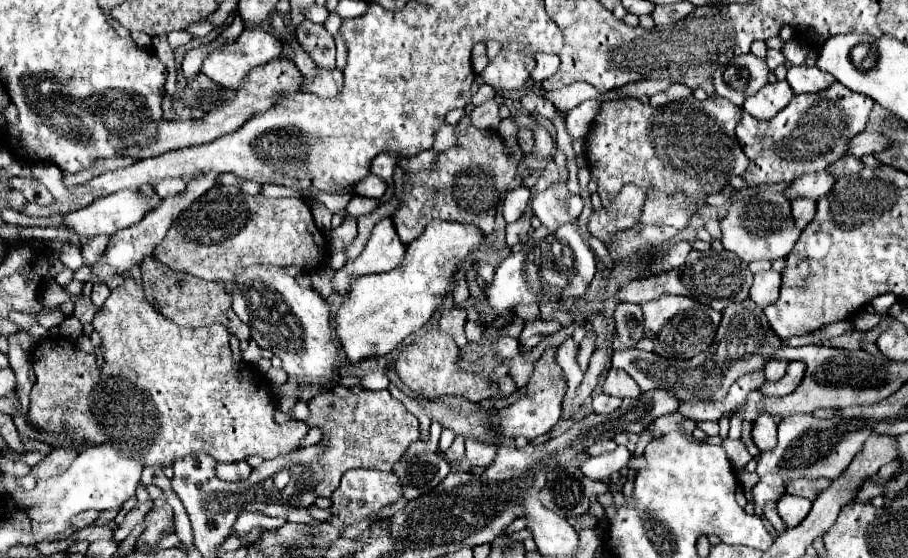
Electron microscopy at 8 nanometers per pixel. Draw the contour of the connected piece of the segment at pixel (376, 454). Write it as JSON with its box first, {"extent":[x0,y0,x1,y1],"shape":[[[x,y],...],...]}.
{"extent":[309,390,419,498],"shape":[[[331,390],[309,400],[311,416],[309,426],[319,426],[327,438],[327,452],[319,462],[325,466],[325,478],[317,486],[320,497],[329,498],[339,486],[341,476],[351,468],[375,468],[389,472],[393,464],[403,456],[411,442],[419,440],[419,422],[409,414],[389,390],[359,392],[347,398],[335,396]]]}

